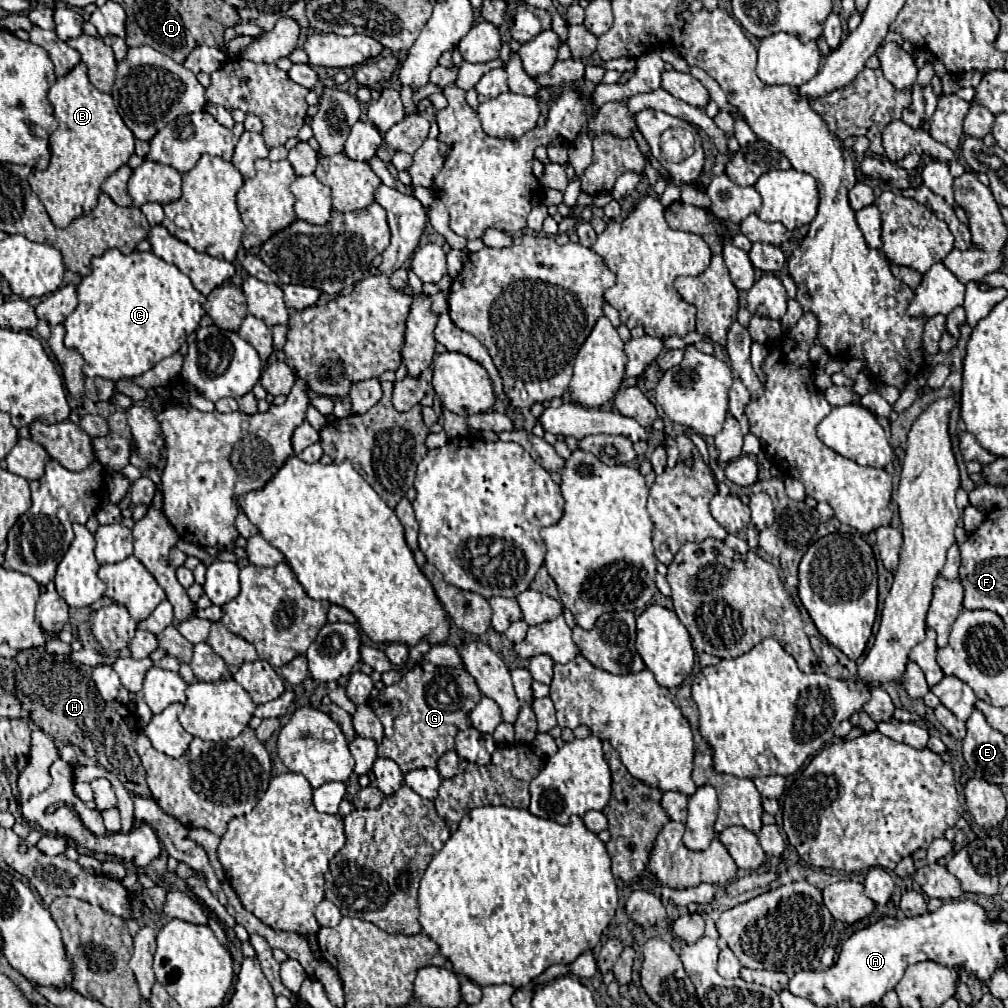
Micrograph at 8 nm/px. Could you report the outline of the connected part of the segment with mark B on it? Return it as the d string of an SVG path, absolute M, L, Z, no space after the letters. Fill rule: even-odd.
M84 63L56 79L48 91L48 101L58 121L58 129L50 135L50 165L44 173L30 173L28 183L46 207L52 223L66 227L72 219L94 209L100 185L118 167L128 163L136 139L118 115L114 99L88 81Z

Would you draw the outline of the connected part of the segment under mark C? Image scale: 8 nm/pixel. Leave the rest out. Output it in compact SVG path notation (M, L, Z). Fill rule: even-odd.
M110 249L92 259L92 273L78 285L78 307L64 321L64 345L82 353L86 361L86 377L102 377L110 381L118 381L120 377L134 379L156 367L162 359L170 357L182 347L182 343L186 343L186 337L198 329L198 323L204 317L204 301L206 297L196 291L192 281L176 265L162 261L154 253L134 251L124 255L118 249Z

